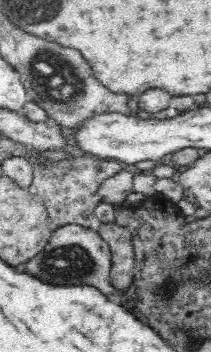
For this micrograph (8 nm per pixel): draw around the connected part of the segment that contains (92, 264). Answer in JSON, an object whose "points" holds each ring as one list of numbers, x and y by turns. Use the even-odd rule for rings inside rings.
{"points":[[78,225,56,227,53,235,45,247,45,253,35,255,35,259,23,265,23,271,35,275,51,285,90,285,103,295,113,298,117,303,131,306,125,299,125,290,118,290,111,284,110,271,112,270,112,257,109,244,103,240,96,228,87,229]]}

